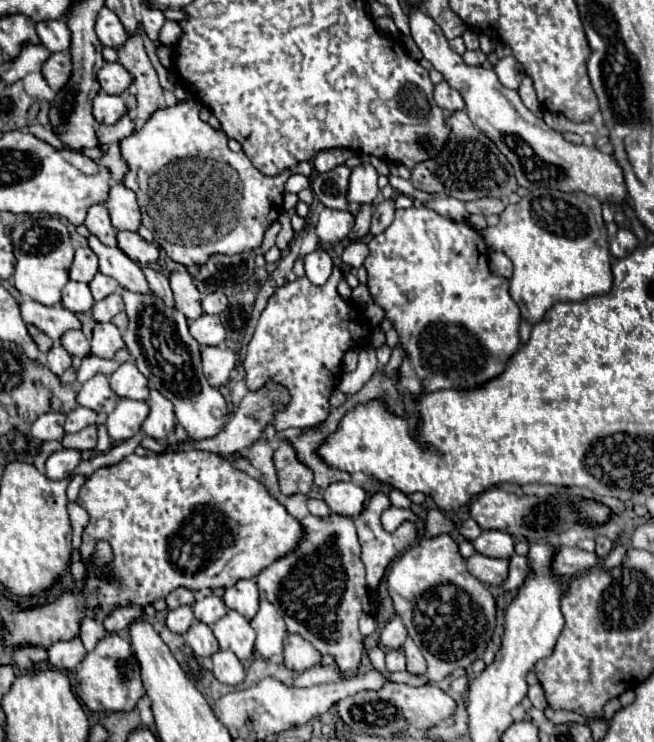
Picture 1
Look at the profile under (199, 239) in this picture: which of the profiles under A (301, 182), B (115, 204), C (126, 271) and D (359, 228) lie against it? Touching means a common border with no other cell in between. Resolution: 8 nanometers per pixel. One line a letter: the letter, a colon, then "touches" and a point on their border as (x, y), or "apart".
A: touches (292, 175)
B: touches (136, 199)
C: apart
D: apart

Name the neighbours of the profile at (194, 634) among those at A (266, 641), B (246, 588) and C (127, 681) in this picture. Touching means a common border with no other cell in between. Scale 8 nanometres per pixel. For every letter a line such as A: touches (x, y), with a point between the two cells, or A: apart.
A: apart
B: apart
C: apart

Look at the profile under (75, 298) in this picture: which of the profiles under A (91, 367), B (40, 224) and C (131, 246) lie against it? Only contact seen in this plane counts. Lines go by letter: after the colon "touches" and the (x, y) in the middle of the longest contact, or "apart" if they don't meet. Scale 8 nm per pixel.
A: apart
B: touches (61, 291)
C: apart

